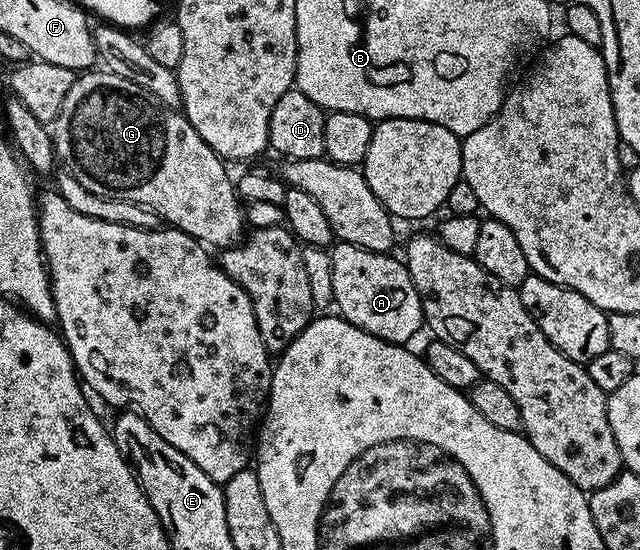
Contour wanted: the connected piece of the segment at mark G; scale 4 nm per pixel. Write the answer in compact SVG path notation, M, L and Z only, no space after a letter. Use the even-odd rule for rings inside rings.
M88 69L82 72L73 81L73 89L69 89L69 93L66 94L65 101L62 102L57 117L49 124L49 130L51 140L55 146L55 158L58 166L62 170L68 171L84 189L89 189L89 193L93 193L97 197L109 197L117 201L129 201L133 205L148 207L150 211L159 216L164 224L173 226L178 231L184 231L187 235L192 235L194 239L199 240L200 243L211 249L216 249L215 247L219 247L218 249L234 247L236 243L244 238L245 211L241 206L236 184L233 179L227 176L228 164L220 159L219 154L199 136L197 129L193 129L193 125L186 115L178 110L171 110L163 103L159 103L149 92L140 85L134 84L133 81L126 80L125 77L118 76L117 73L106 69Z

